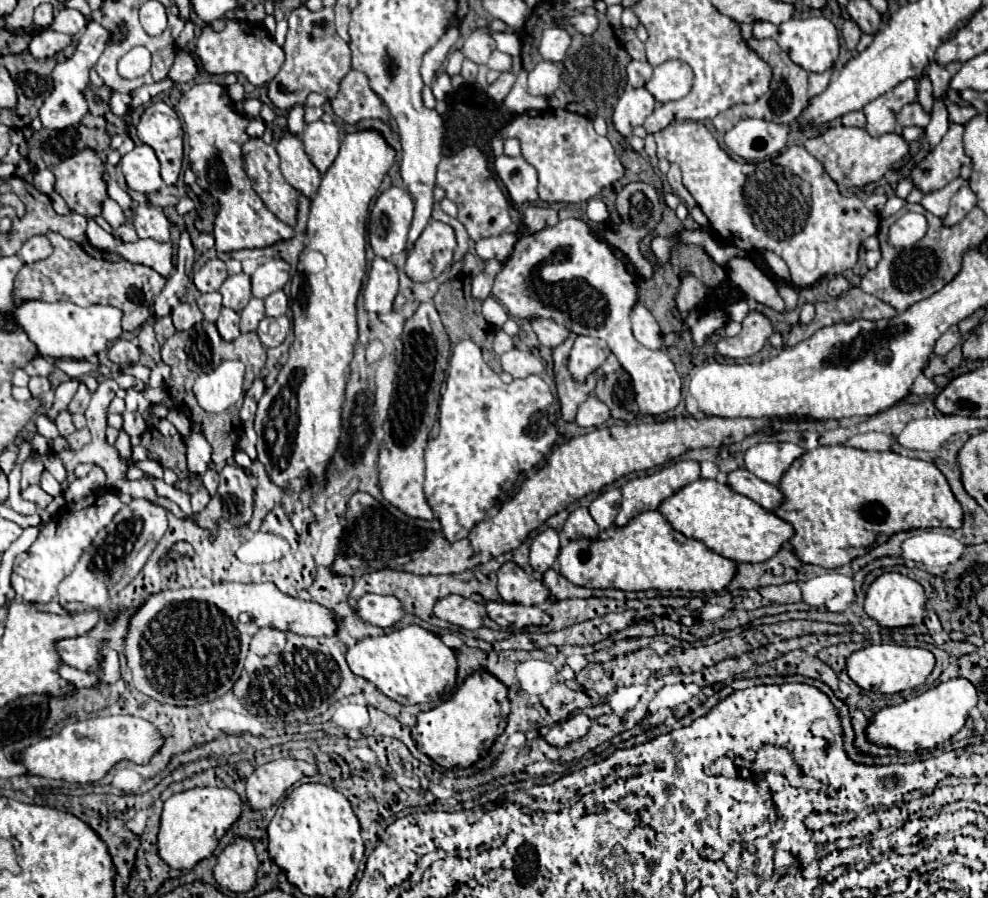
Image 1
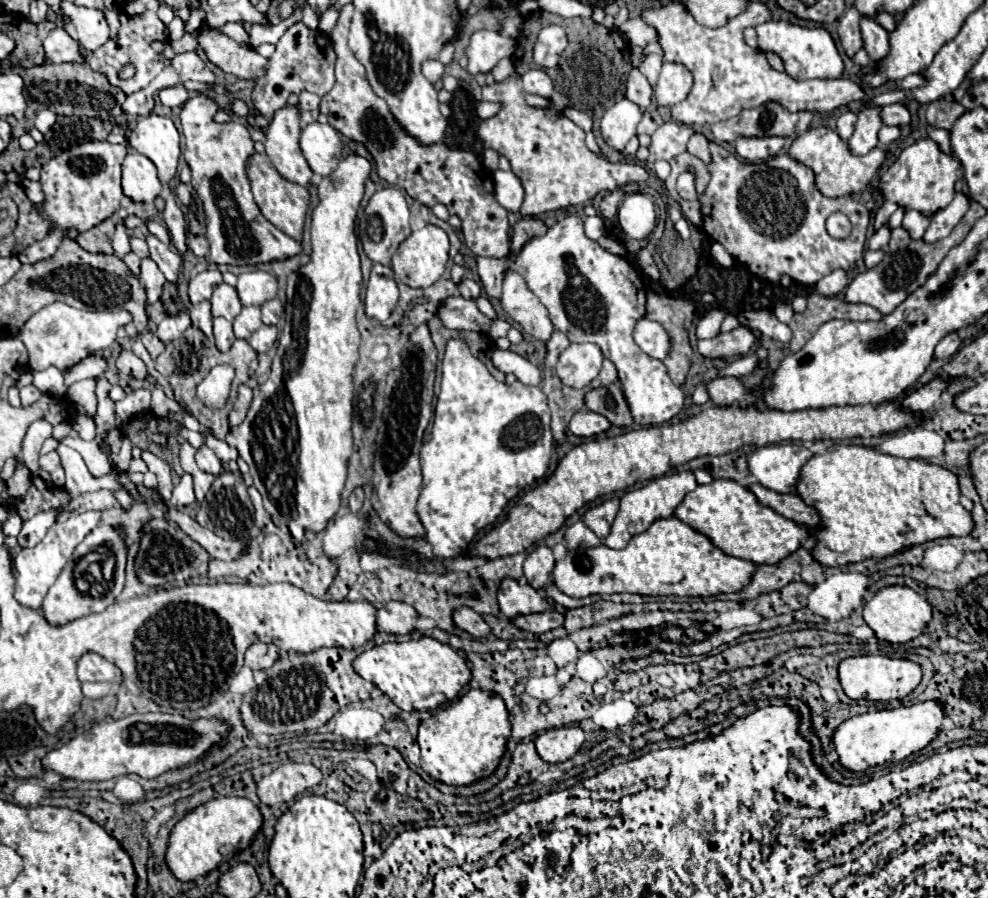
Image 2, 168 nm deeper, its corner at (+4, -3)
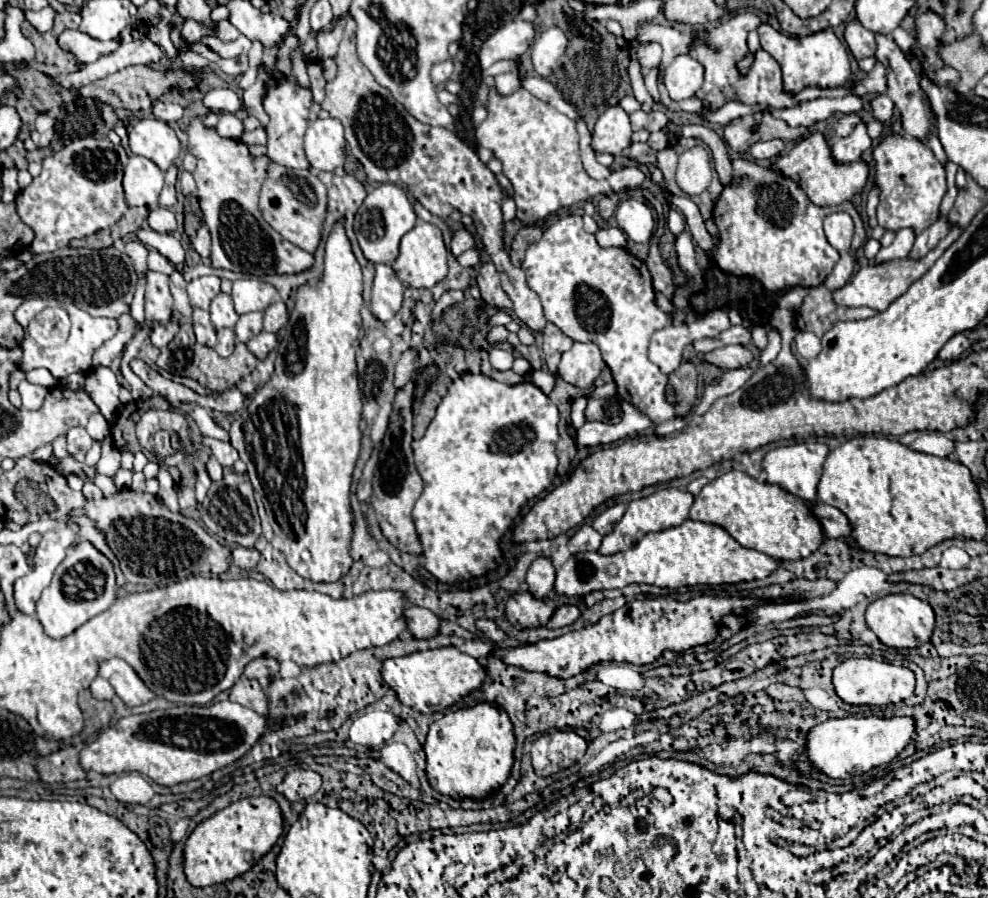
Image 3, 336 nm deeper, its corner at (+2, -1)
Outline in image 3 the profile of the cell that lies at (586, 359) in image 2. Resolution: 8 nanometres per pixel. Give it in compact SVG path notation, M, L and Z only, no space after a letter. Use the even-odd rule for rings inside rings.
M574 342L574 346L562 354L558 364L558 376L578 388L590 388L600 372L606 368L596 344Z

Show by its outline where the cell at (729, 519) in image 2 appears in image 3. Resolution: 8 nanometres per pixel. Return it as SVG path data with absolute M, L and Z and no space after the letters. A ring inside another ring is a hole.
M738 470L722 474L702 488L690 508L690 520L718 524L726 528L740 546L754 548L776 560L806 558L824 542L820 520L812 514L810 502L786 494L786 490L770 482L758 482Z

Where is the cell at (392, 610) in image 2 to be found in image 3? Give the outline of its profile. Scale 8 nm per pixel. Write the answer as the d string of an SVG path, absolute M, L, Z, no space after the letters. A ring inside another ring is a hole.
M408 606L404 610L404 618L408 624L408 630L412 632L414 638L434 638L434 634L438 634L440 630L440 618L436 614L432 614L426 608L420 606Z

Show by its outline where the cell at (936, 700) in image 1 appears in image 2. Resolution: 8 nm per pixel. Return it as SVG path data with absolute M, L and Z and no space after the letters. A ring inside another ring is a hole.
M926 700L908 708L900 706L896 710L876 710L858 714L836 728L834 748L838 752L838 760L850 770L864 770L876 764L904 760L910 754L926 748L938 736L944 718L946 712L940 700Z

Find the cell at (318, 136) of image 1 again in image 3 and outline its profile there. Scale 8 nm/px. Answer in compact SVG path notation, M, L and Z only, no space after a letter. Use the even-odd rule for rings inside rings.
M336 118L314 120L304 136L306 158L312 168L336 170L346 160L346 140L344 126Z

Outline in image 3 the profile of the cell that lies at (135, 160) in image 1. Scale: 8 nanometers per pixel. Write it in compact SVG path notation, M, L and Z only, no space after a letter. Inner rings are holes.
M130 156L124 168L124 194L130 206L158 206L164 172L144 156Z

